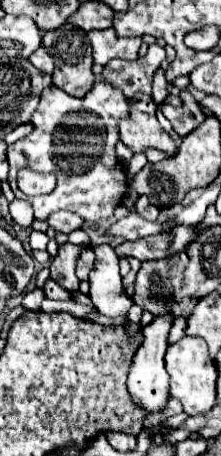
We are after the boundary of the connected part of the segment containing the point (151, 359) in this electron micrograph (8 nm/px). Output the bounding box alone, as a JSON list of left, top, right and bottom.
[127,317,171,417]

